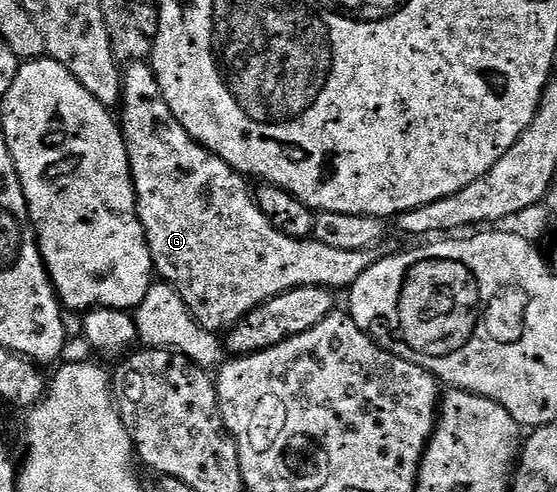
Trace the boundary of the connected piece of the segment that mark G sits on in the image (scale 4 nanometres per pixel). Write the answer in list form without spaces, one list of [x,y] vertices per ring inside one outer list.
[[[139,62],[129,65],[125,69],[122,78],[121,110],[120,127],[122,129],[122,137],[126,143],[128,162],[130,163],[130,179],[134,182],[134,198],[138,202],[138,217],[142,223],[142,229],[146,231],[146,244],[150,247],[150,263],[153,271],[157,275],[159,272],[162,275],[159,277],[177,290],[180,298],[186,303],[186,309],[192,313],[195,322],[202,328],[207,328],[208,331],[215,334],[225,333],[233,328],[238,321],[245,320],[246,315],[254,308],[259,308],[261,304],[276,298],[280,294],[291,292],[293,288],[328,288],[331,290],[342,288],[342,290],[348,290],[354,285],[356,278],[360,278],[360,274],[364,274],[364,270],[371,268],[380,259],[379,253],[369,248],[340,250],[335,247],[326,246],[313,238],[298,239],[296,237],[289,237],[288,234],[282,233],[272,222],[268,222],[268,218],[264,218],[264,214],[260,211],[258,205],[255,204],[251,189],[246,189],[247,181],[242,173],[234,171],[220,157],[209,152],[198,141],[192,139],[184,130],[184,126],[180,126],[180,122],[172,114],[172,110],[168,110],[168,102],[164,102],[164,94],[160,90],[156,74],[149,63]]]

